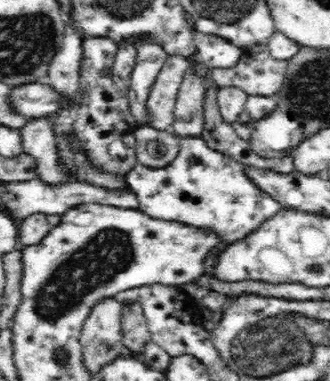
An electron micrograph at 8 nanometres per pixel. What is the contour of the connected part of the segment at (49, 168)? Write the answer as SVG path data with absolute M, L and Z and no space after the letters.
M49 117L29 120L20 129L23 151L39 165L38 178L51 184L61 182L62 170L58 167L57 141Z

